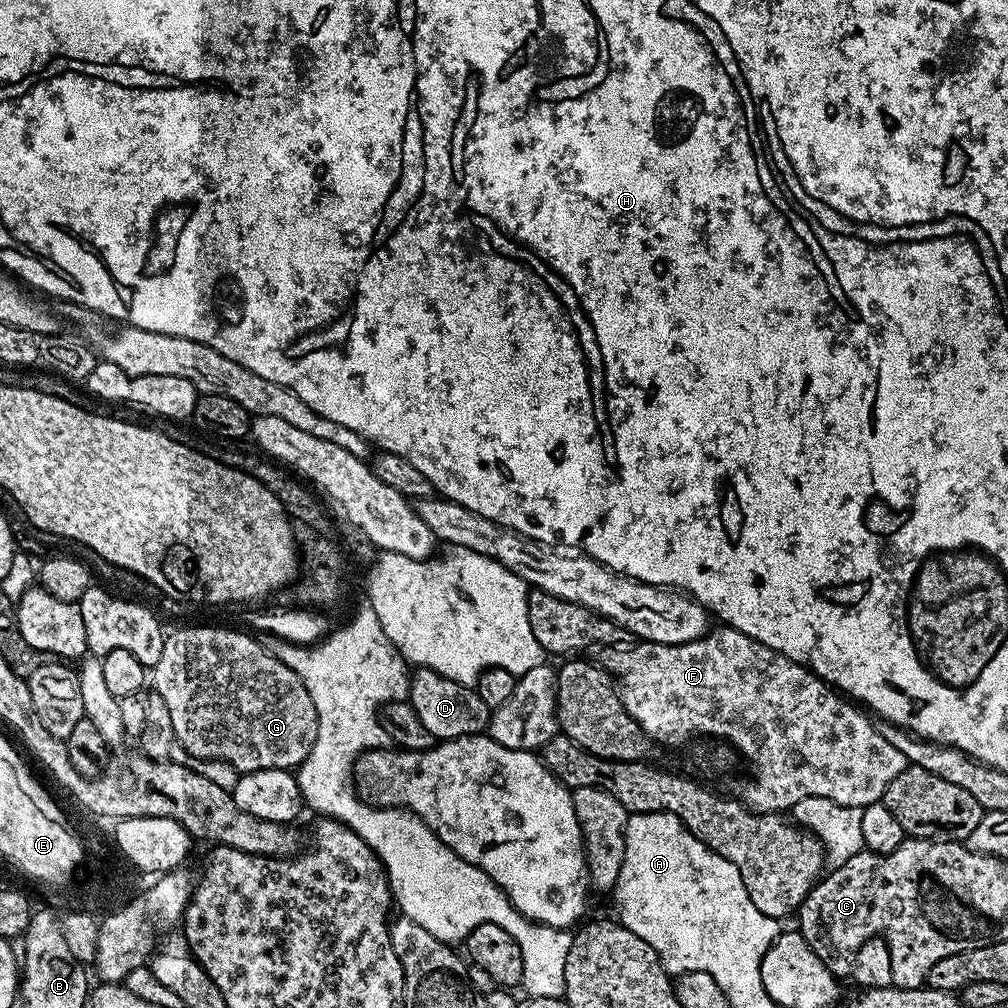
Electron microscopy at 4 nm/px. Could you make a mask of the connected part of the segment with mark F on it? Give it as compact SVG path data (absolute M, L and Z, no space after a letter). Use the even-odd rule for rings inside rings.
M713 627L707 634L685 644L654 644L650 640L640 640L632 642L636 644L620 644L617 648L608 646L601 651L605 652L598 657L599 663L612 677L618 678L620 701L630 714L630 718L634 718L634 722L638 722L640 729L647 734L649 741L656 743L657 740L660 744L680 744L687 736L696 736L699 732L708 736L704 738L723 738L736 749L741 757L745 756L756 767L756 780L746 781L738 793L739 799L753 812L783 813L785 810L791 810L799 800L807 796L830 798L842 806L859 809L866 807L867 804L877 803L883 797L886 786L890 786L890 782L894 782L894 778L898 778L898 774L906 766L906 761L903 754L894 750L894 746L890 746L890 742L886 742L886 738L882 738L875 723L871 719L868 721L863 716L865 713L859 707L849 703L839 691L833 690L815 672L809 672L804 665L795 664L794 661L786 659L782 653L767 648L765 644L742 634L737 628L716 627Z

